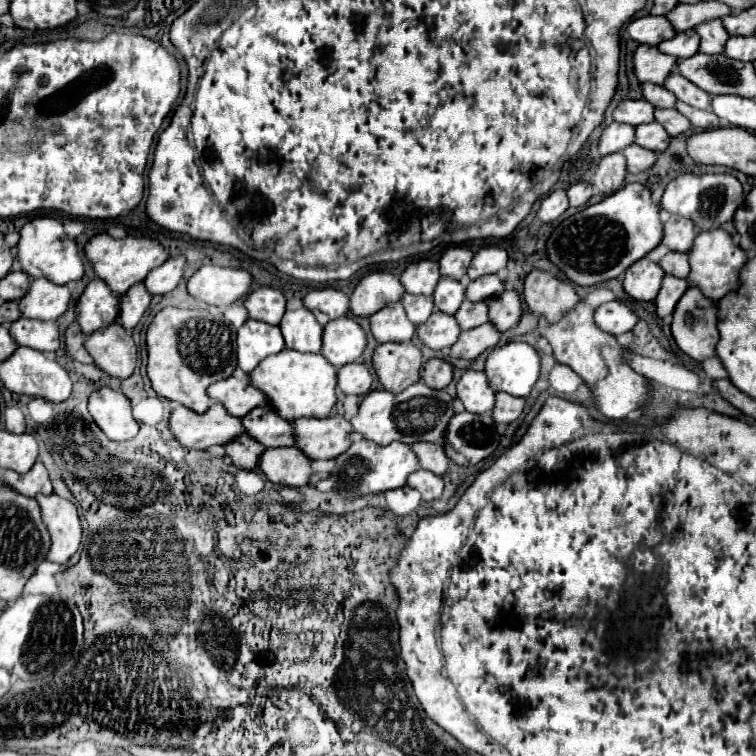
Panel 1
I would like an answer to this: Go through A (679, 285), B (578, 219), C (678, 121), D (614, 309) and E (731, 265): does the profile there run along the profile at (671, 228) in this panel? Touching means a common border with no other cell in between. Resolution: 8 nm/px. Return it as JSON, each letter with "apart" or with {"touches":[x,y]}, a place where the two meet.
{"A":"apart","B":{"touches":[662,230]},"C":"apart","D":"apart","E":{"touches":[693,241]}}

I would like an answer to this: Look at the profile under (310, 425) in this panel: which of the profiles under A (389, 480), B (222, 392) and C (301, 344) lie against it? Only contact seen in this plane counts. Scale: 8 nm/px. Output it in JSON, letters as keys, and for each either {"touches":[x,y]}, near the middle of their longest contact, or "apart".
{"A":{"touches":[344,451]},"B":"apart","C":"apart"}

